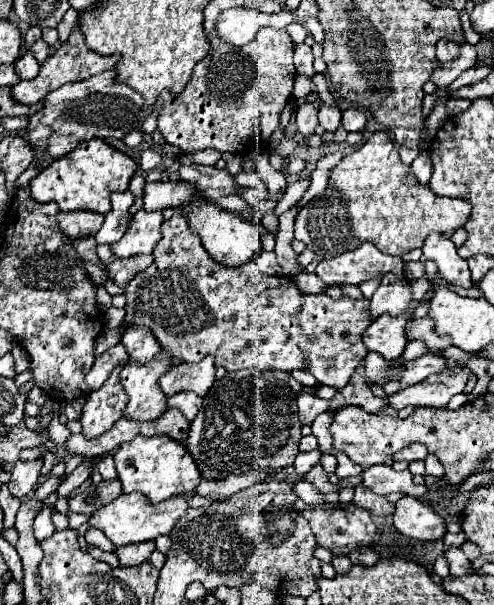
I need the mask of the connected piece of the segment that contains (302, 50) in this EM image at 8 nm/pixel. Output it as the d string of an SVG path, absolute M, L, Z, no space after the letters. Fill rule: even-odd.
M297 44L295 46L295 56L293 56L293 62L295 62L295 68L297 68L297 74L307 74L307 76L313 76L315 70L313 70L313 52L311 52L311 46L307 44Z

